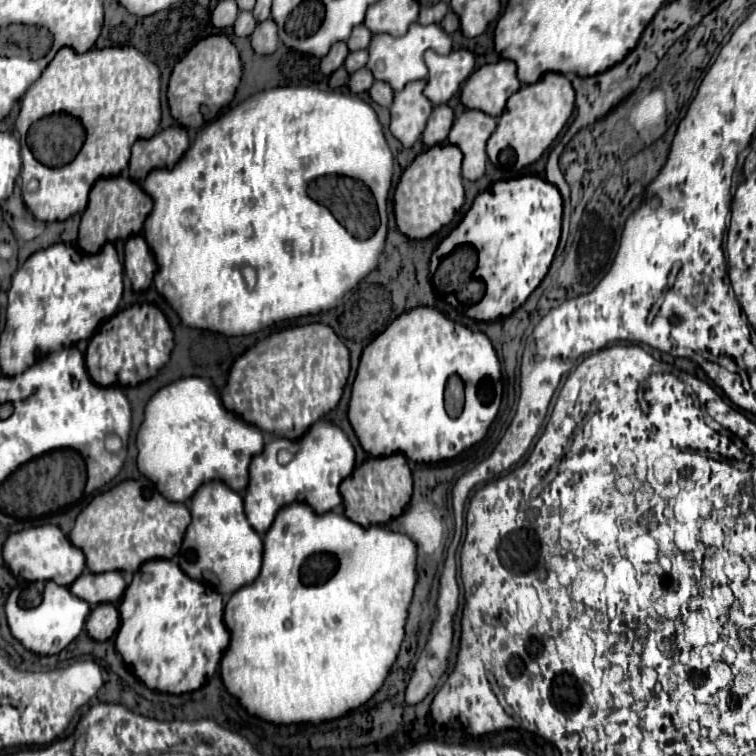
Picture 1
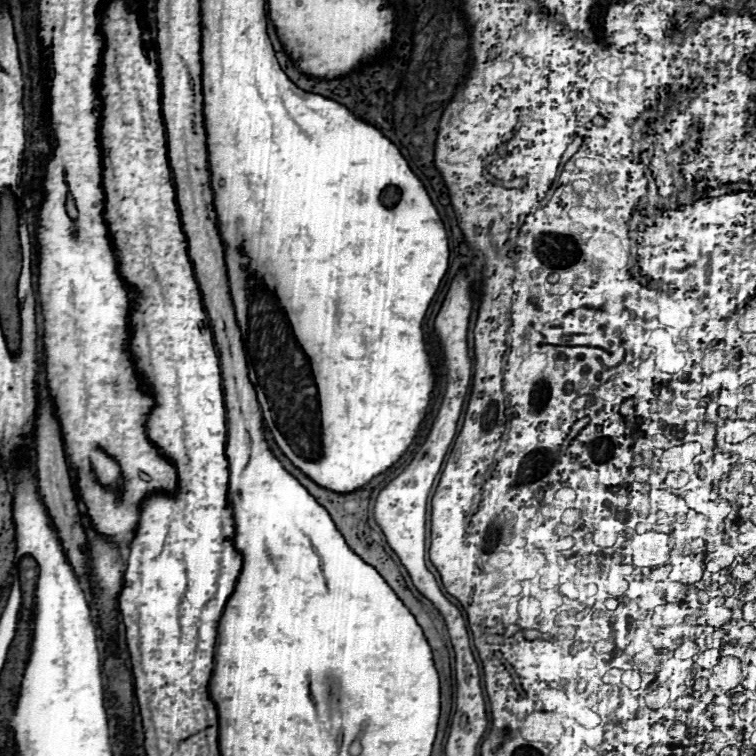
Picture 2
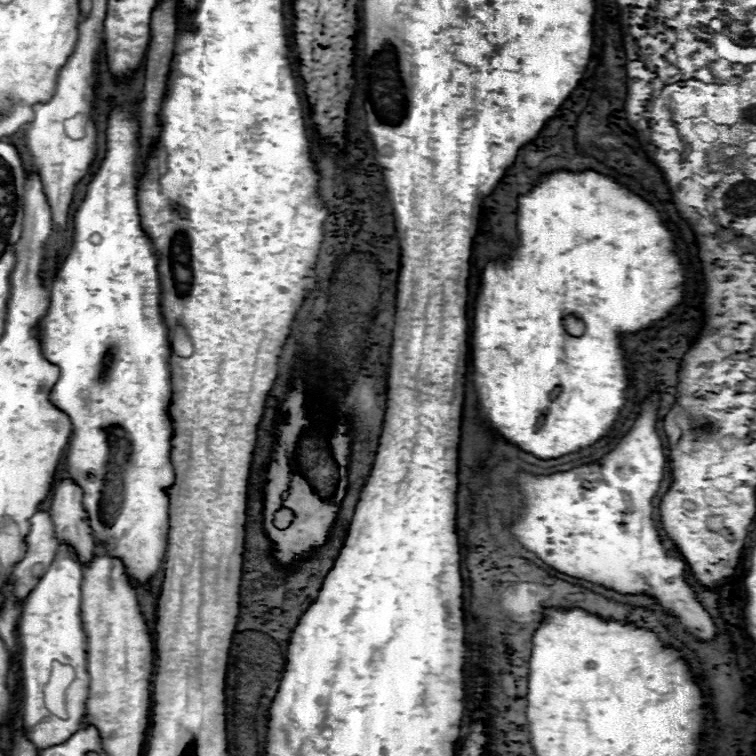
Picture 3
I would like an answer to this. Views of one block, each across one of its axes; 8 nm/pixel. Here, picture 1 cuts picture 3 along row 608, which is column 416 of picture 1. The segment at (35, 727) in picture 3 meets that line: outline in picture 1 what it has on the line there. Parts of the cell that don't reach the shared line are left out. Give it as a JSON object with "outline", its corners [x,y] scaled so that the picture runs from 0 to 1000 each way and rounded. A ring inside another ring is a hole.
{"outline":[[[548,29],[540,42],[529,50],[521,50],[516,45],[495,45],[492,56],[487,61],[489,69],[489,79],[484,85],[484,90],[495,98],[497,106],[508,106],[513,108],[521,122],[529,122],[540,108],[548,106],[561,106],[566,101],[566,90],[561,82],[561,69],[563,66],[574,66],[579,71],[590,71],[598,66],[598,53],[595,48],[582,37],[582,32],[566,32],[558,34],[553,29]]]}

